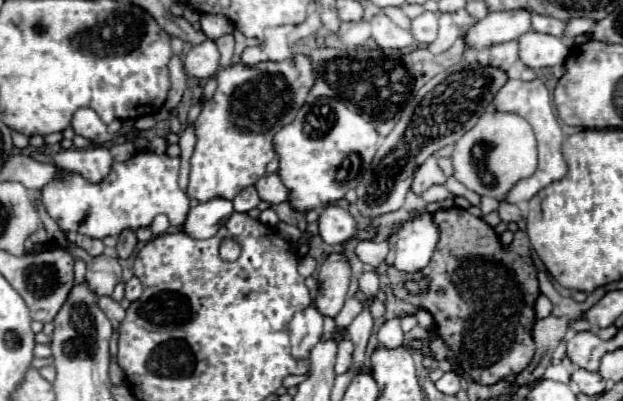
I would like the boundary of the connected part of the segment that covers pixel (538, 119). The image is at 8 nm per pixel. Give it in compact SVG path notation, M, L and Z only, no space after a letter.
M535 78L531 82L523 82L523 80L507 80L507 84L497 92L495 96L495 108L501 110L501 112L515 112L519 116L523 116L525 120L531 122L533 126L533 132L537 136L537 146L539 146L539 168L533 176L521 180L515 184L515 188L507 194L507 202L513 202L513 204L519 204L519 202L527 202L531 200L539 190L547 188L551 182L557 182L565 176L567 172L567 164L565 164L565 158L561 154L561 146L563 146L563 132L561 132L561 126L559 126L559 120L553 112L553 100L551 100L551 92L547 90L545 82Z

